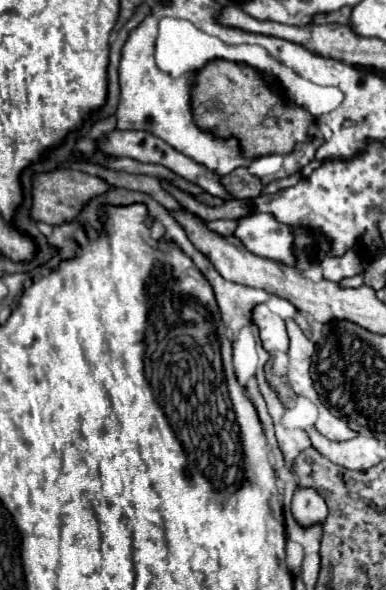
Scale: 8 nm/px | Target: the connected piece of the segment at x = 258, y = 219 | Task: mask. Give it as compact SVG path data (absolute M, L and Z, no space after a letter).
M247 214L237 218L235 236L243 240L243 246L263 258L293 264L293 236L287 224L277 222L271 214Z

